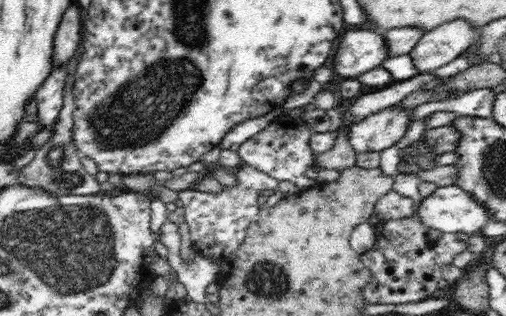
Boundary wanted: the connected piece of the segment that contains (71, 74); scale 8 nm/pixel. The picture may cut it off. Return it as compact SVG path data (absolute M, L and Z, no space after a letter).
M80 35L77 49L65 66L65 85L62 93L64 103L59 113L57 123L55 123L53 127L53 135L45 144L35 150L33 158L21 169L19 183L23 185L27 185L28 187L43 187L46 191L59 196L98 195L103 193L101 191L101 184L97 182L97 178L85 170L83 163L81 163L79 148L75 147L75 142L73 142L73 113L75 102L72 89L76 78L76 70L83 54L84 39L82 35Z

